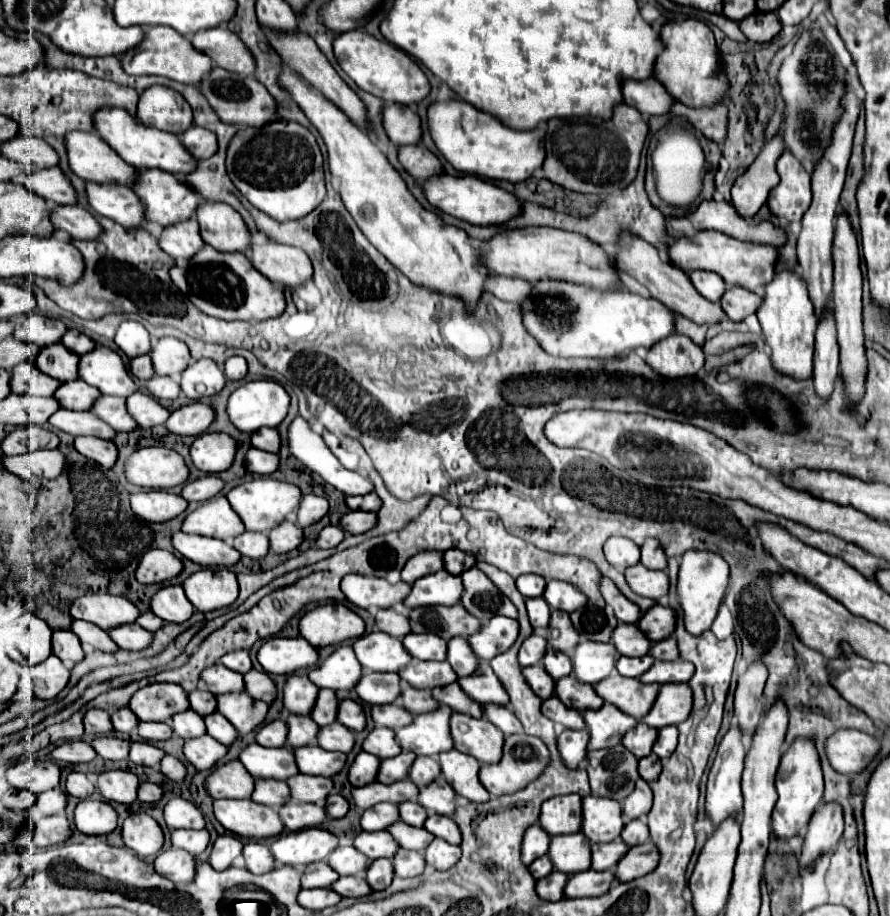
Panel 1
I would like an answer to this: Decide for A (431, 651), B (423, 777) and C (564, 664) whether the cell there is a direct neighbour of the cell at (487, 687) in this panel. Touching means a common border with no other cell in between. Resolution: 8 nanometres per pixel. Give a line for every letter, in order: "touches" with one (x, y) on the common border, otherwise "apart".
A: apart
B: apart
C: apart

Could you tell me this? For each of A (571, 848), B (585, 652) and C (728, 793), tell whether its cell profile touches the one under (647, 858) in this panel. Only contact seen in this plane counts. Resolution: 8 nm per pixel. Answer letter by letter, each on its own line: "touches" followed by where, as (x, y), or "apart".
A: apart
B: apart
C: apart

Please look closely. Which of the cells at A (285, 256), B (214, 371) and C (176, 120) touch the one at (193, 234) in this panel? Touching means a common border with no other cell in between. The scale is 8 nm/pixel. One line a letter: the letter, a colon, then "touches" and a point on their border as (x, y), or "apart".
A: apart
B: apart
C: apart

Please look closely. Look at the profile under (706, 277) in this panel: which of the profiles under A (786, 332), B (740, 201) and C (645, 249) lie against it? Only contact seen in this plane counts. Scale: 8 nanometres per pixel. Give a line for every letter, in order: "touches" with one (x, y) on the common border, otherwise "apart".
A: apart
B: apart
C: touches (695, 288)

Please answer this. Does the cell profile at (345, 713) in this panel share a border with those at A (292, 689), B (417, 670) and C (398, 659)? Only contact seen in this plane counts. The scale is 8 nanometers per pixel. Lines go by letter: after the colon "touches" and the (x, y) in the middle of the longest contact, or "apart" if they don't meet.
A: apart
B: apart
C: apart

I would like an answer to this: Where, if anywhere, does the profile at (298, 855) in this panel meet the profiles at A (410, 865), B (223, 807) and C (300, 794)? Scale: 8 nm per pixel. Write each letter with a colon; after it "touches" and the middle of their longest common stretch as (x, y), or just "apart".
A: apart
B: touches (278, 835)
C: apart

